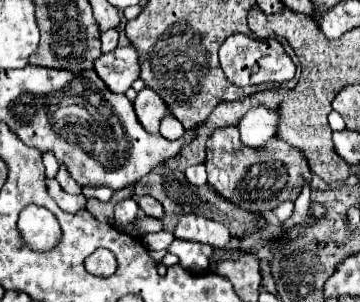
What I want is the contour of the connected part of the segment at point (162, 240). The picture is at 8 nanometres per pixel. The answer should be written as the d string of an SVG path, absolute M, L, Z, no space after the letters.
M158 231L158 233L150 233L144 237L144 245L154 251L154 249L166 249L170 243L174 241L174 235L168 231Z

